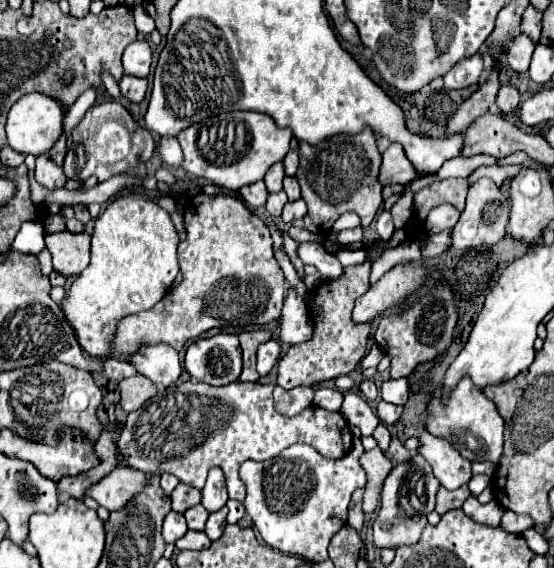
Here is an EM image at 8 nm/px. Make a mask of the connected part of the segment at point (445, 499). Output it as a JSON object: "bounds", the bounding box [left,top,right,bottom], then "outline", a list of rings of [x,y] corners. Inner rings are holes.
{"bounds":[435,484,471,516],"outline":[[[463,484],[463,486],[457,488],[457,490],[447,490],[447,488],[441,486],[439,492],[437,492],[437,506],[435,506],[435,510],[443,516],[447,510],[461,508],[463,502],[465,502],[469,496],[471,496],[471,492],[469,492],[467,484]]]}

